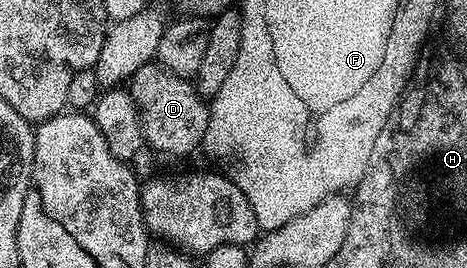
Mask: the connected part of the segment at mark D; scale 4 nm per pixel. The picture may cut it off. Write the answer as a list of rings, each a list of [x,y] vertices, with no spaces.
[[[151,63],[134,73],[128,88],[142,116],[142,135],[149,148],[151,145],[156,152],[167,153],[170,157],[186,157],[202,149],[202,140],[208,131],[210,106],[193,80],[177,77],[163,69],[161,64]]]

